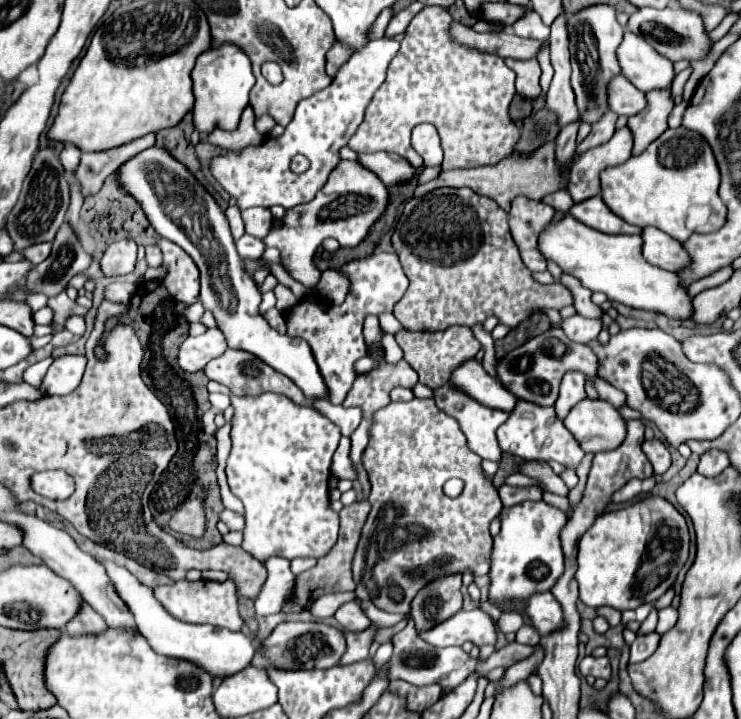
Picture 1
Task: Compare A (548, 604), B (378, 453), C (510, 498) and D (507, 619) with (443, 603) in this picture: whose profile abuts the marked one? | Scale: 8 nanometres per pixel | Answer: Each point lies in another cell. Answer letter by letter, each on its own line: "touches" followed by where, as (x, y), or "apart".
A: apart
B: touches (426, 586)
C: apart
D: apart

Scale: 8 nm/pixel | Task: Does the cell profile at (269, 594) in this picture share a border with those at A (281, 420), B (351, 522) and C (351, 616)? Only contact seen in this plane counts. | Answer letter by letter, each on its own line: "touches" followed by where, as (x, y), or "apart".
A: touches (278, 556)
B: touches (287, 594)
C: apart

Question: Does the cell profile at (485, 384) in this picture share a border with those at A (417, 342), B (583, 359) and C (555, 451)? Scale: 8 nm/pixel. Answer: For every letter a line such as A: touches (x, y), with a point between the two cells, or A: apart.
A: touches (459, 365)
B: touches (510, 391)
C: touches (513, 406)

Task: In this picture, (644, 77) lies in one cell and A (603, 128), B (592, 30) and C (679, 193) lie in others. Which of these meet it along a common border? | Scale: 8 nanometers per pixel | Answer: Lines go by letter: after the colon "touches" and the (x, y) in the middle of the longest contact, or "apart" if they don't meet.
A: apart
B: touches (616, 52)
C: apart

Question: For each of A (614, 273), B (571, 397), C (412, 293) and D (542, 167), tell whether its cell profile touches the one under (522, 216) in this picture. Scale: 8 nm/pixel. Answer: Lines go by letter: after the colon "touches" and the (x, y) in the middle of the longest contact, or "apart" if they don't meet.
A: touches (538, 239)
B: apart
C: touches (516, 245)
D: touches (524, 196)

